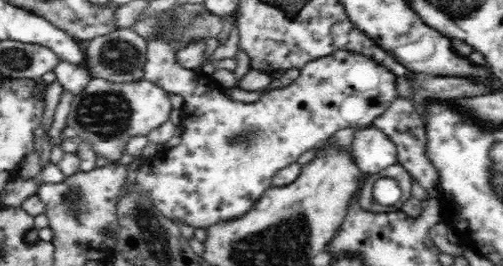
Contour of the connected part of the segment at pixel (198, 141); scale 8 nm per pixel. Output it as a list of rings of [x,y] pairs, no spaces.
[[[164,33],[147,39],[147,59],[144,77],[161,86],[170,94],[181,95],[184,104],[176,114],[182,127],[181,143],[169,151],[159,151],[143,160],[137,171],[136,184],[149,192],[153,206],[163,216],[195,228],[207,229],[214,222],[241,217],[268,190],[273,175],[286,166],[293,165],[308,149],[333,137],[345,127],[369,127],[399,96],[399,76],[366,54],[354,50],[334,50],[325,57],[309,61],[300,69],[300,75],[286,87],[271,89],[253,103],[239,102],[223,93],[219,85],[201,83],[201,73],[187,69],[177,62],[177,46],[164,37]]]

